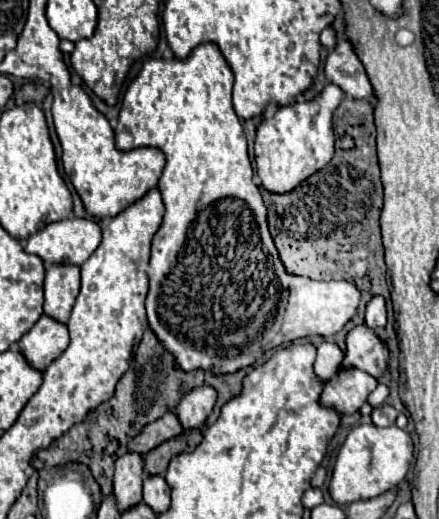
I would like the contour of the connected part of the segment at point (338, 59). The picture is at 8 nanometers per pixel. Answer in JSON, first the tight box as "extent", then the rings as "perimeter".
{"extent":[326,40,374,102],"perimeter":[[[342,40],[326,58],[326,78],[328,82],[340,86],[344,94],[352,98],[366,98],[374,102],[372,86],[364,72],[360,58],[356,56],[350,40]]]}

